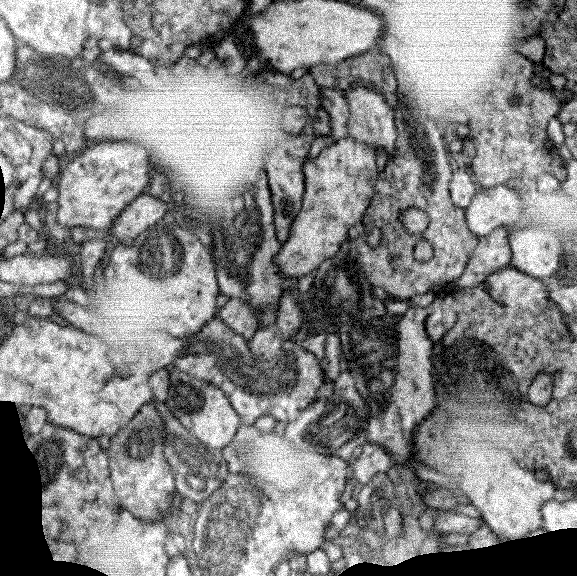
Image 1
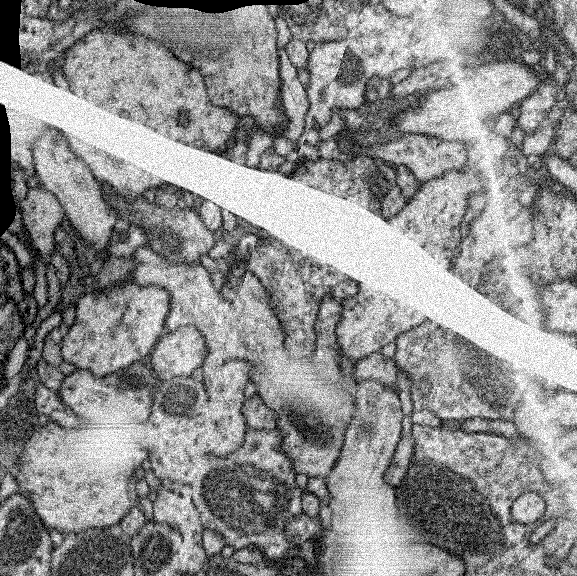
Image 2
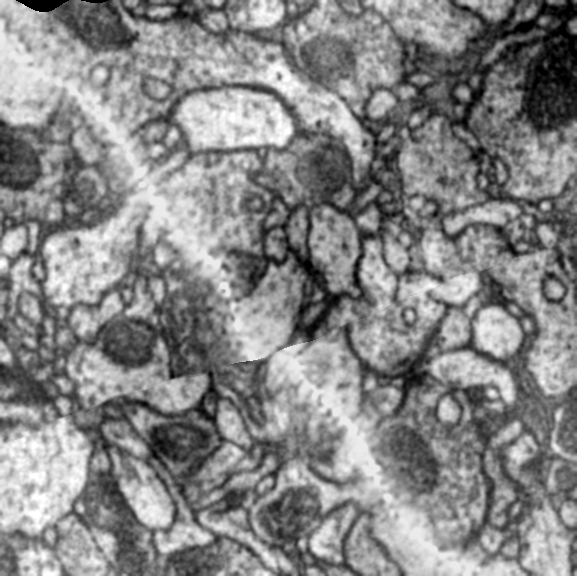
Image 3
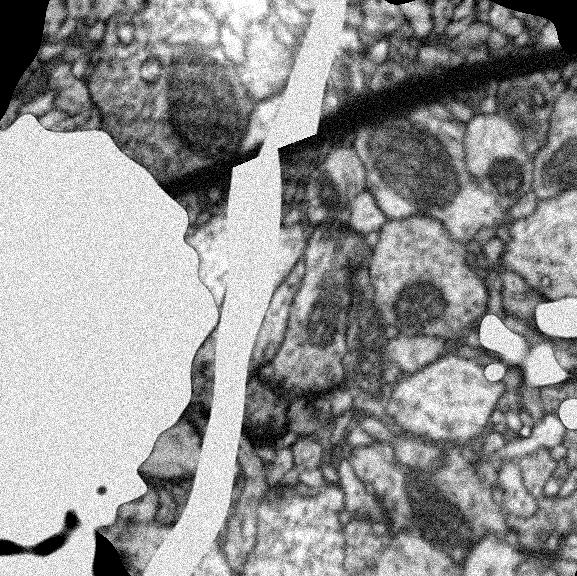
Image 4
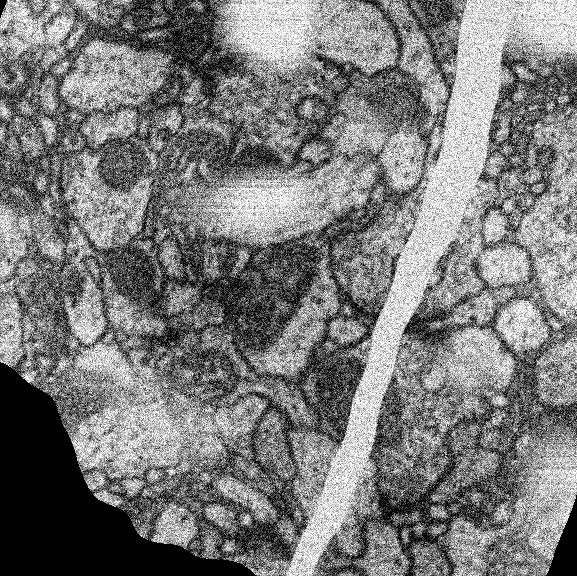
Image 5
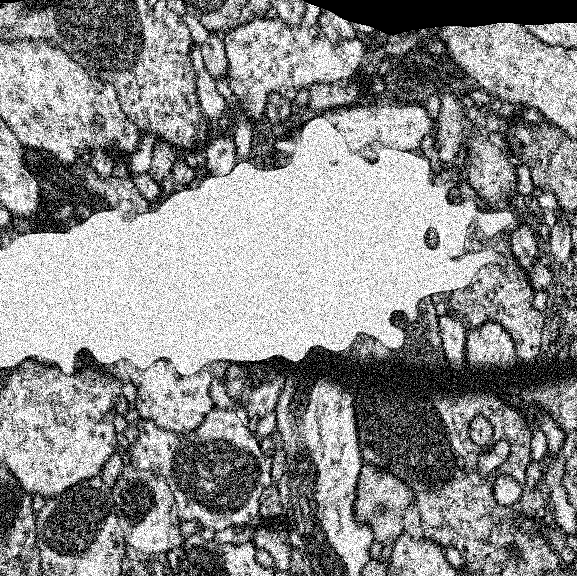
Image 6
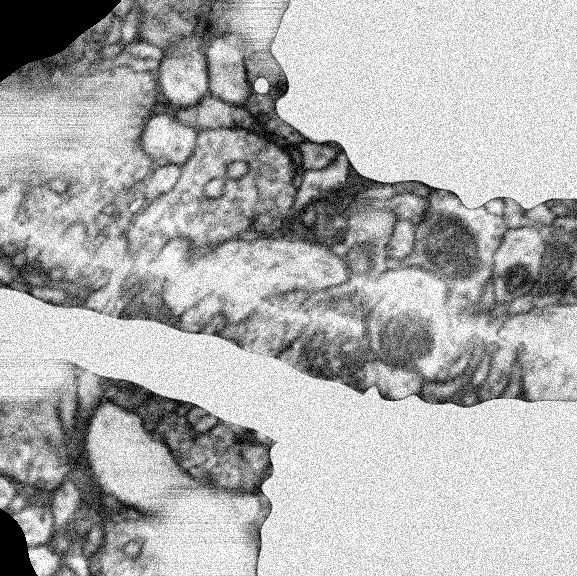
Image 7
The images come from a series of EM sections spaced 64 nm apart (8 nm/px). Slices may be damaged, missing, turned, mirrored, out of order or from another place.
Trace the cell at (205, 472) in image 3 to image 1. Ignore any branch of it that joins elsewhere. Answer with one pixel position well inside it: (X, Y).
(267, 343)

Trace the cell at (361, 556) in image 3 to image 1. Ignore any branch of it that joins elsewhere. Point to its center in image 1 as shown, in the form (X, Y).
(437, 442)

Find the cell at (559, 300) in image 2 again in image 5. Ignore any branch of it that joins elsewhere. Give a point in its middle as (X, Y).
(508, 264)

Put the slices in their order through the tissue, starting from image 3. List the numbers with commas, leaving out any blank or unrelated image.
3, 5, 7, 1, 4, 6, 2

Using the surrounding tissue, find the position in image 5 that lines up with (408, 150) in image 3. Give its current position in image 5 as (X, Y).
(544, 123)

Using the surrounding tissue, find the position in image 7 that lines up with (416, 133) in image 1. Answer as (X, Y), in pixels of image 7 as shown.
(140, 246)

